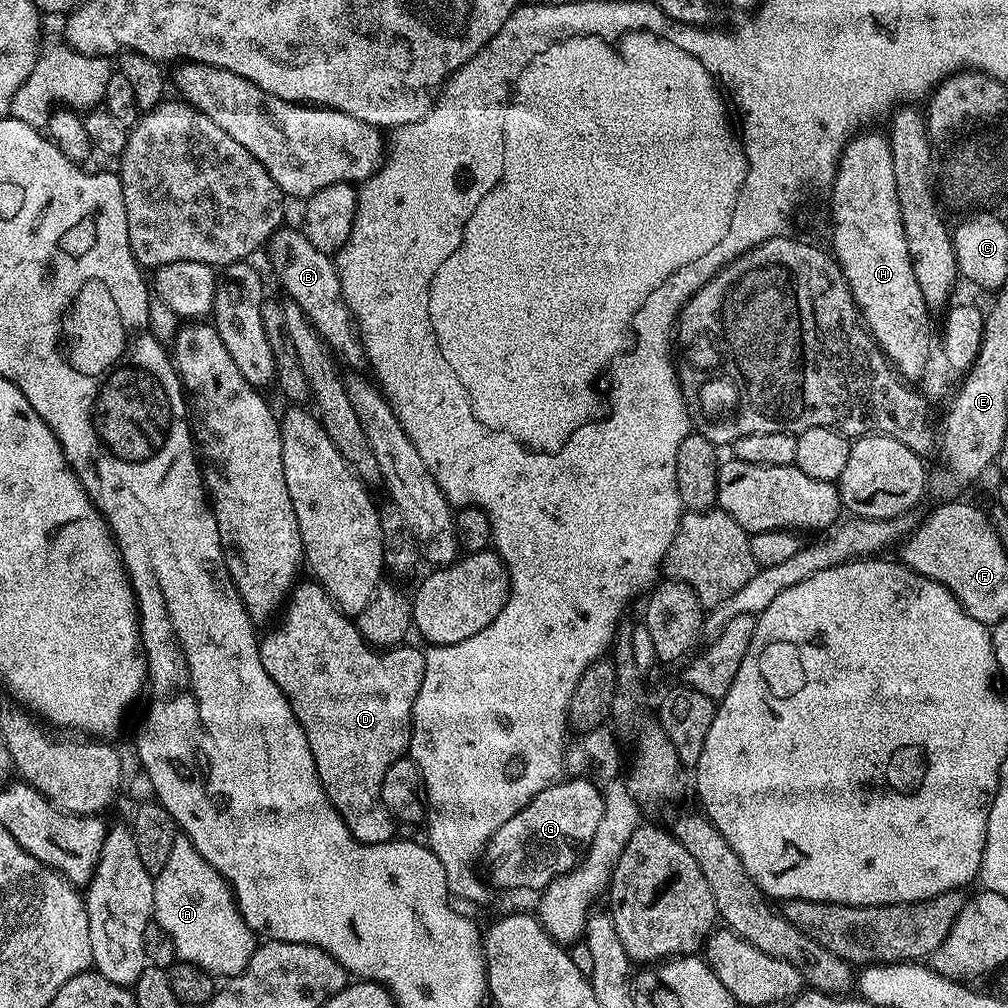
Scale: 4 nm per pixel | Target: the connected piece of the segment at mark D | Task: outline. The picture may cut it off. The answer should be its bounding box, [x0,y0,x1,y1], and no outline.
[259,582,424,844]

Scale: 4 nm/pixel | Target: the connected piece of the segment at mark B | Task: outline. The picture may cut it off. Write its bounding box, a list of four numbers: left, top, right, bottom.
[266,226,365,370]

